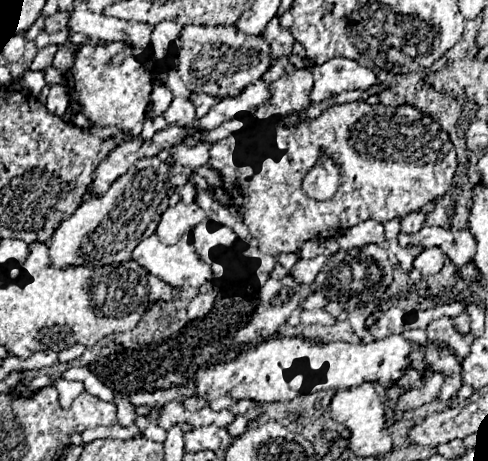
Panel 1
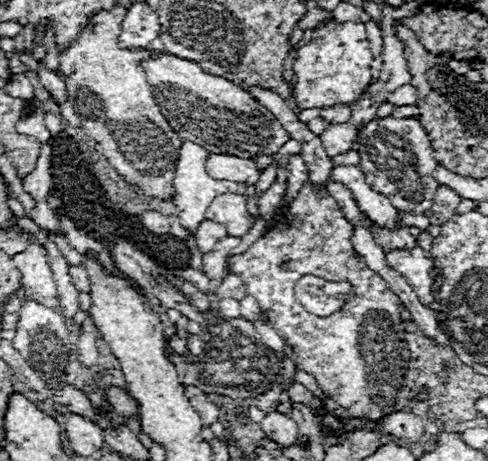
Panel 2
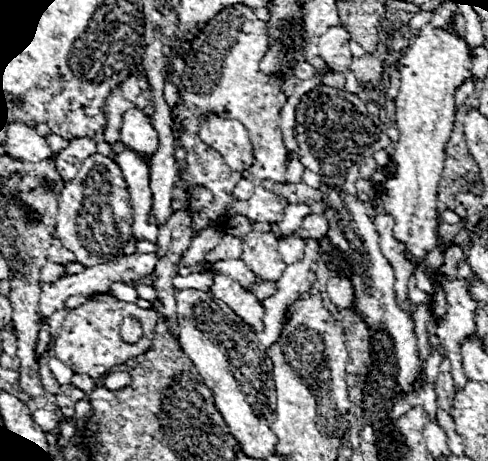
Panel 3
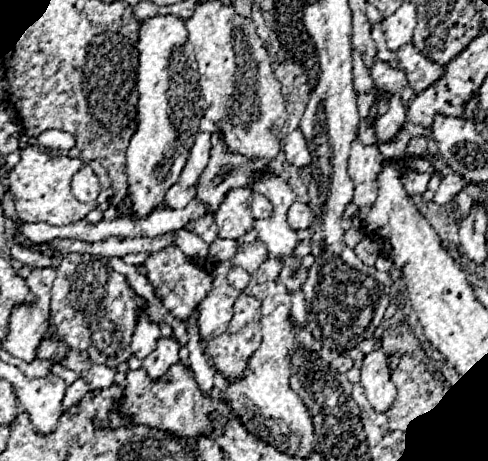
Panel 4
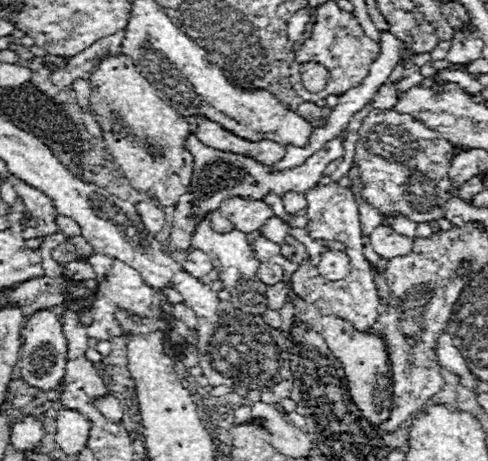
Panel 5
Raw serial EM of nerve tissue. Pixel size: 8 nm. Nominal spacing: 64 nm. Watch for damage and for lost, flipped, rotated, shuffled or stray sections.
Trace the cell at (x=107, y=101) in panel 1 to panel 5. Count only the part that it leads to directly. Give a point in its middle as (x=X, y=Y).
(x=337, y=43)

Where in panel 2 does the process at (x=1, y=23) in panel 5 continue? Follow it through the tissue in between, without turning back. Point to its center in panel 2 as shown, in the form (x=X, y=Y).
(x=7, y=30)

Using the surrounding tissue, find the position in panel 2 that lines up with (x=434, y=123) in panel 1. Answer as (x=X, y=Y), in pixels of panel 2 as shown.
(x=410, y=383)

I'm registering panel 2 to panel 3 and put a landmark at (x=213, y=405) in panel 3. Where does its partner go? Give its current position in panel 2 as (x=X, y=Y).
(x=199, y=61)

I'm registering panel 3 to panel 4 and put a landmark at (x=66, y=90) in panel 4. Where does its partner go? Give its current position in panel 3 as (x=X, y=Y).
(x=146, y=426)

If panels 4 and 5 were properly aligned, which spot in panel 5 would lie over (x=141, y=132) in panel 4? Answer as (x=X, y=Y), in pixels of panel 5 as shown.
(x=239, y=85)

